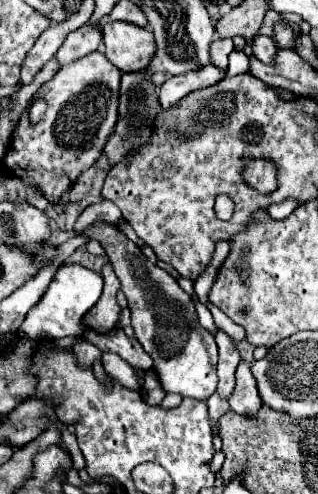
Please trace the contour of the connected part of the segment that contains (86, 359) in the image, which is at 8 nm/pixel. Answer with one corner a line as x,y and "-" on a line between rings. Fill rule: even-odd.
78,341
72,347
72,353
76,355
76,361
84,367
92,367
92,363
102,357
102,351
98,347
94,347
92,343
88,343
88,341

